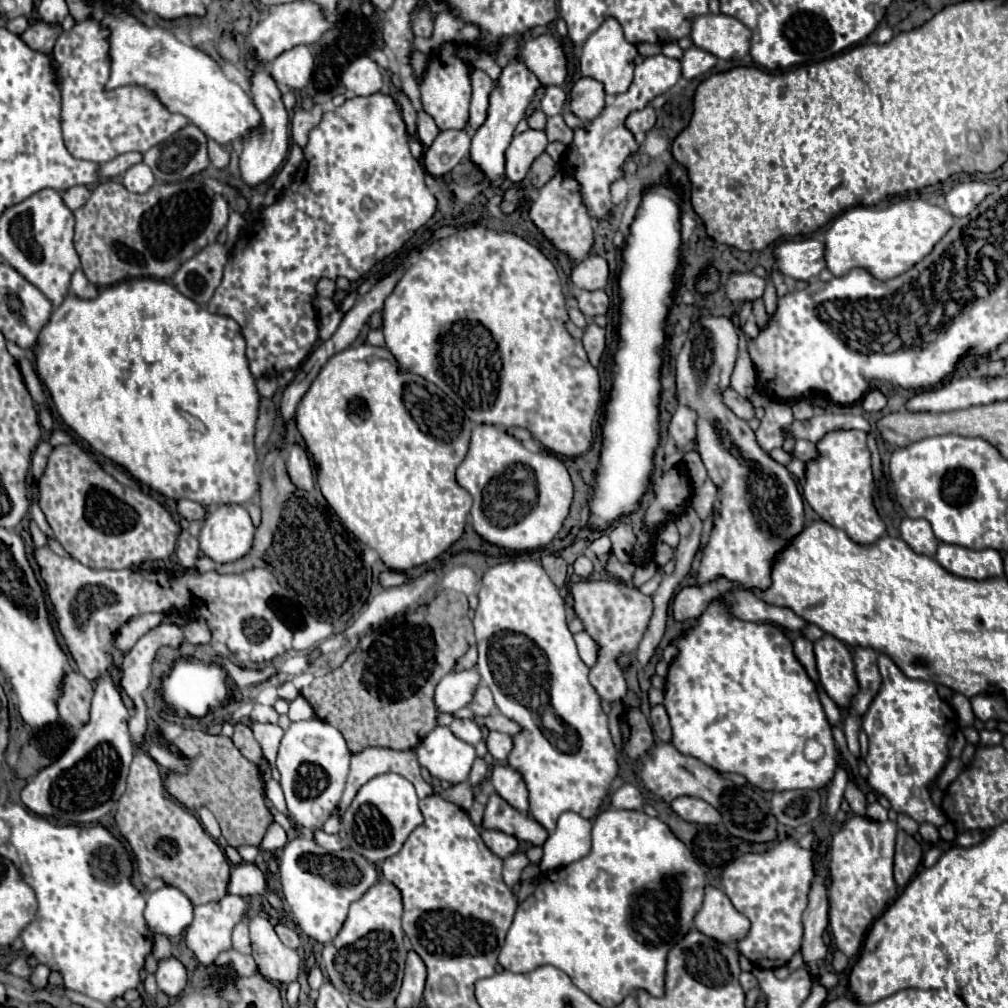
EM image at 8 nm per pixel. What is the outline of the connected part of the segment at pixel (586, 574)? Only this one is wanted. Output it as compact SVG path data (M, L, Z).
M579 557L575 563L573 563L573 569L575 573L581 577L581 579L589 579L593 575L593 563L587 559L587 557Z

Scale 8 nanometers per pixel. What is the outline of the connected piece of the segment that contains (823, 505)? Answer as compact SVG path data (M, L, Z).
M831 431L819 443L819 459L807 463L807 481L803 497L813 511L829 525L843 529L859 545L871 545L885 535L885 523L873 507L871 455L865 443L865 431Z

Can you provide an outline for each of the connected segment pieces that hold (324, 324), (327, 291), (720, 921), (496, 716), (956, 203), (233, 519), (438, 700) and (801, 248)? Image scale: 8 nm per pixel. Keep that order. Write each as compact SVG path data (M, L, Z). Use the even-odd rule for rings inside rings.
M337 309L333 315L327 315L327 317L321 319L321 323L319 323L319 341L327 341L337 331L337 327L341 323L341 317L343 317L343 313Z
M321 279L317 283L317 295L321 295L321 297L329 297L331 299L335 295L335 291L337 291L337 285L331 279Z
M705 885L705 899L693 923L701 933L723 943L735 943L749 931L749 919L733 907L719 887L713 885Z
M493 713L491 717L487 719L481 719L481 717L475 717L475 721L479 725L487 725L487 729L491 731L501 731L501 733L509 733L509 735L517 735L521 733L521 725L517 725L515 721L509 721L505 715L501 713Z
M969 181L969 183L959 183L955 185L947 195L947 211L961 219L969 215L987 195L991 193L991 185L981 183L981 181Z
M217 505L203 521L199 547L215 563L231 563L251 549L253 533L255 527L243 505Z
M477 667L461 669L445 675L435 689L435 705L439 713L455 713L473 701L479 685Z
M815 239L783 241L775 247L775 267L797 281L811 281L825 269L823 243Z

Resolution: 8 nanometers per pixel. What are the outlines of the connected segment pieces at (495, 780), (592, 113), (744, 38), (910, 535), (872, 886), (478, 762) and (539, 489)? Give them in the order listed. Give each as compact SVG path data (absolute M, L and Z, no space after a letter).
M495 765L491 771L491 783L493 783L495 791L511 807L515 807L521 813L527 813L529 791L527 791L527 785L525 785L525 781L517 769L513 769L511 765Z
M581 77L569 95L569 109L581 119L581 121L591 121L595 119L601 109L605 107L605 89L599 81Z
M697 15L691 21L691 41L695 47L719 59L741 59L749 53L749 29L729 15Z
M905 517L901 521L901 539L917 553L917 555L927 555L927 557L933 557L935 551L937 551L937 539L931 531L931 525L929 521L925 519L909 519Z
M851 815L841 829L833 833L829 861L829 925L837 949L849 959L859 955L869 927L897 897L893 879L895 831L897 825L893 821L881 823L863 815Z
M477 757L477 759L475 759L475 765L473 765L473 769L471 769L471 775L469 775L469 785L471 785L473 789L477 789L479 781L481 781L483 777L487 777L487 771L489 771L489 767L487 767L485 759Z
M477 425L469 453L457 467L457 483L473 497L471 525L475 533L511 551L537 551L559 533L573 501L573 483L565 465L551 453L529 453L503 427Z

